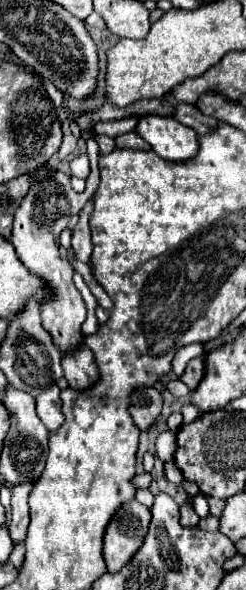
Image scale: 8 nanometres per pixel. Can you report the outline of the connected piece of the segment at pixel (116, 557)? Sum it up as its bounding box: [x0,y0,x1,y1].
[103,498,151,572]

